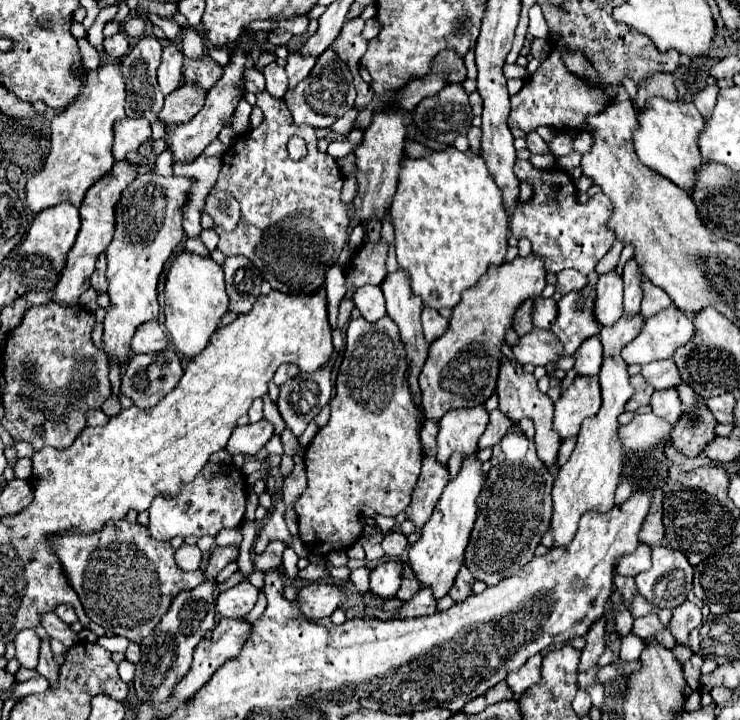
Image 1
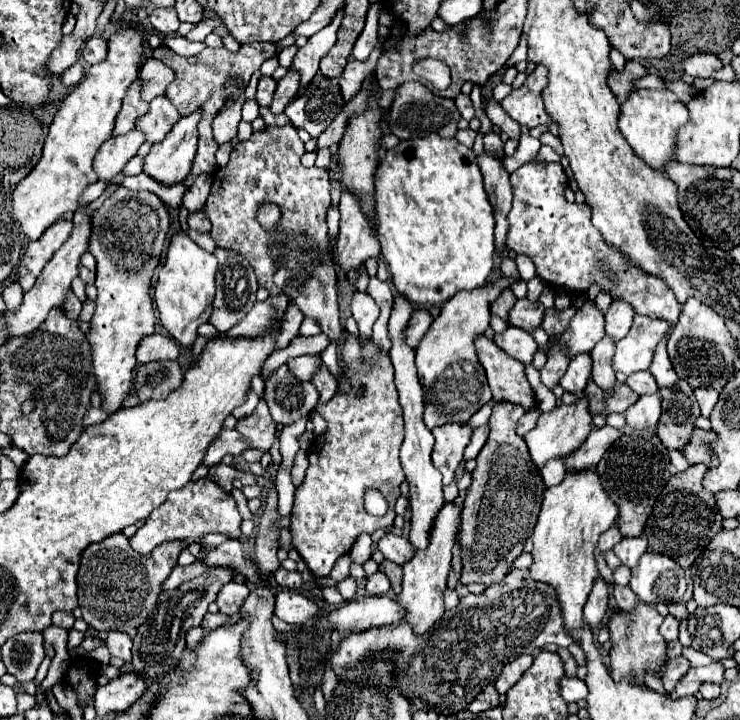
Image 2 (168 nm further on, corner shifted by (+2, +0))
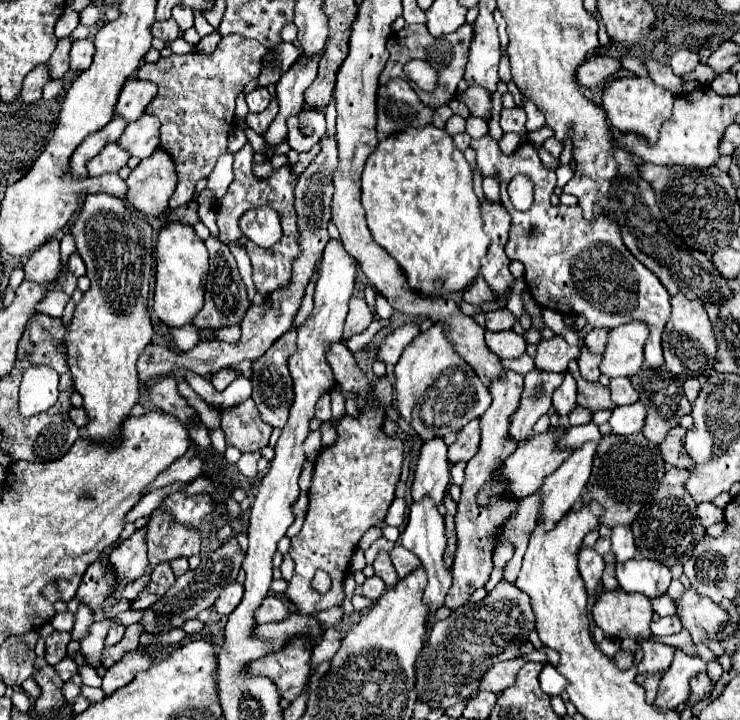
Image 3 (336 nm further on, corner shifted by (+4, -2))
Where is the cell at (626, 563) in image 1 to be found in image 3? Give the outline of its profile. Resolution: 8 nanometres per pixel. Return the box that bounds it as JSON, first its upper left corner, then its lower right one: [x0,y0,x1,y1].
[612,526,636,562]

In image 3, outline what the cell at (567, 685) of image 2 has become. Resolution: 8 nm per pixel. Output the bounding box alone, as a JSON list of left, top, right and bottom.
[540,664,566,696]

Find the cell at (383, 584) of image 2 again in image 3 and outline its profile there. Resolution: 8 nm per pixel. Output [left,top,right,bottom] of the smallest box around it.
[362,576,386,600]

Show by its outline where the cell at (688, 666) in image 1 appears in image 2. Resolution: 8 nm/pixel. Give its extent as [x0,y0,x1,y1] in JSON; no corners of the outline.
[662,656,690,694]

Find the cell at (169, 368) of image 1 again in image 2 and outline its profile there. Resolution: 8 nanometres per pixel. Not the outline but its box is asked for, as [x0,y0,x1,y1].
[134,360,182,402]

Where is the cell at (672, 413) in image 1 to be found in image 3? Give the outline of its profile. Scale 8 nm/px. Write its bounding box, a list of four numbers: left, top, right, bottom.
[608,402,646,436]

